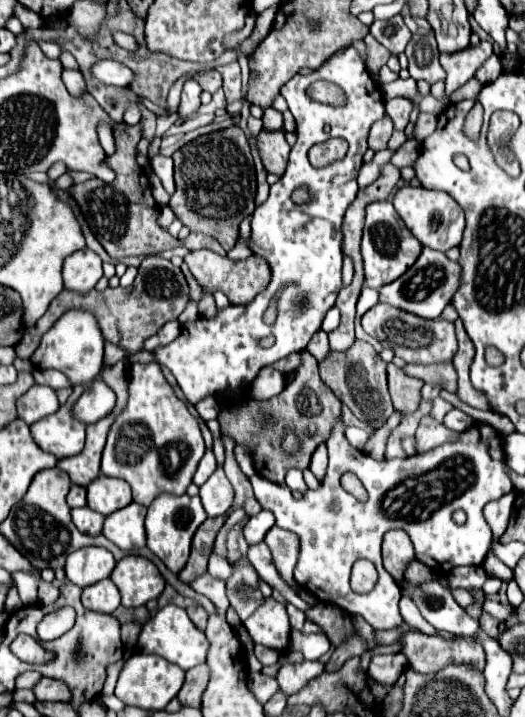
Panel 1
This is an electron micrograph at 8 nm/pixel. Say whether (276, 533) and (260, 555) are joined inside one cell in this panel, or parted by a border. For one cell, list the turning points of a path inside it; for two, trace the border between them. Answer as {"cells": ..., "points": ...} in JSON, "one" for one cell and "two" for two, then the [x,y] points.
{"cells":"two","points":[[264,541],[271,550],[274,564],[283,581],[286,581],[290,588],[298,591]]}

